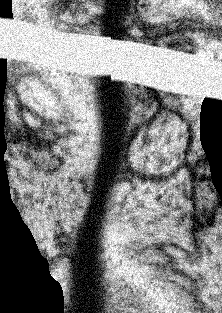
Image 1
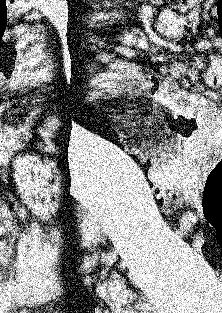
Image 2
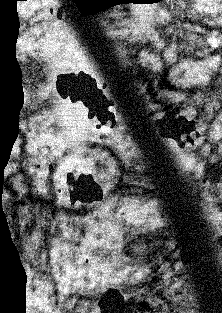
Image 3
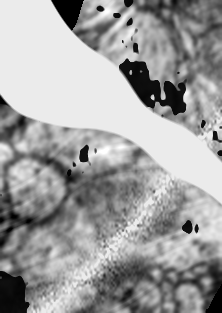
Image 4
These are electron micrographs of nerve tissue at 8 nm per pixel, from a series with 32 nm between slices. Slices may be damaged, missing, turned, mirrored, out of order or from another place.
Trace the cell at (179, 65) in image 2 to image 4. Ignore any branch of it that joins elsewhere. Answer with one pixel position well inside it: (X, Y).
(147, 292)

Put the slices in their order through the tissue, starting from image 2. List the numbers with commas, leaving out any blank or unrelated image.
2, 3, 1, 4

